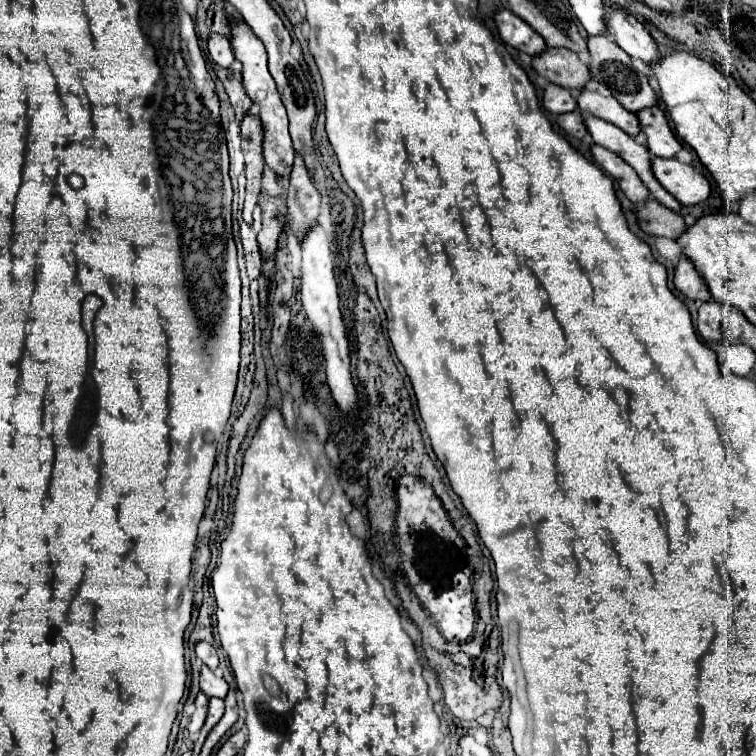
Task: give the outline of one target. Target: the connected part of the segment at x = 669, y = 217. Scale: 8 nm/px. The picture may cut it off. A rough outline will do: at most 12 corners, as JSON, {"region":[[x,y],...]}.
{"region":[[649,198],[637,214],[641,230],[677,240],[683,216]]}

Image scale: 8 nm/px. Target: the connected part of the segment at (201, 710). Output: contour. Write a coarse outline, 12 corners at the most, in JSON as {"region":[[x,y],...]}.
{"region":[[203,692],[195,698],[191,734],[199,734],[207,718],[209,698]]}

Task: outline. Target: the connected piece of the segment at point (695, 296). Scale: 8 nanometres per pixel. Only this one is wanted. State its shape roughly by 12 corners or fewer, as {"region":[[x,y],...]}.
{"region":[[687,256],[673,282],[691,300],[711,300],[707,284]]}

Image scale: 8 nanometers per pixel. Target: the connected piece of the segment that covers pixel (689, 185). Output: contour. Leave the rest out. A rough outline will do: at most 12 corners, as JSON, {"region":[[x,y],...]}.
{"region":[[653,156],[653,174],[683,206],[709,196],[707,178],[677,158]]}

